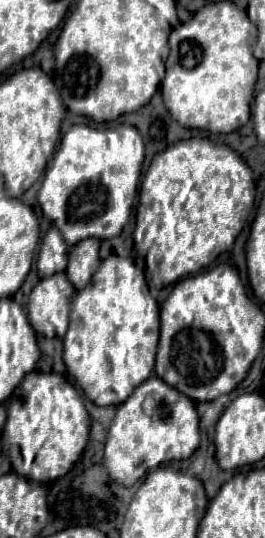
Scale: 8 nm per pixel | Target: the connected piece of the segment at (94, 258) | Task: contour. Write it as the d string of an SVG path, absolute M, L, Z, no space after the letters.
M83 239L69 249L69 265L65 273L77 291L91 281L93 273L101 263L99 245L99 239Z

